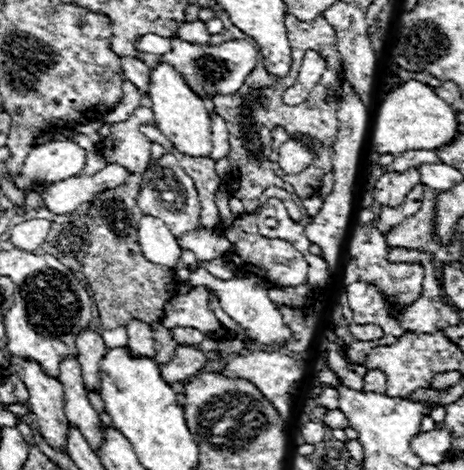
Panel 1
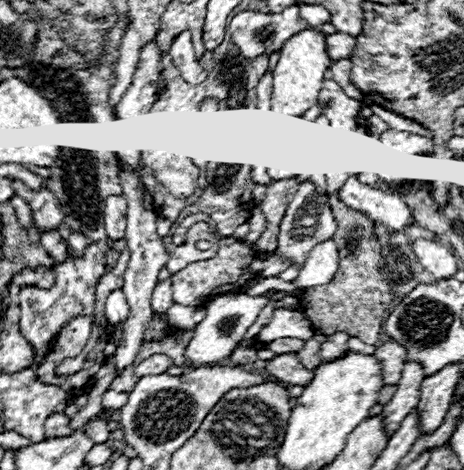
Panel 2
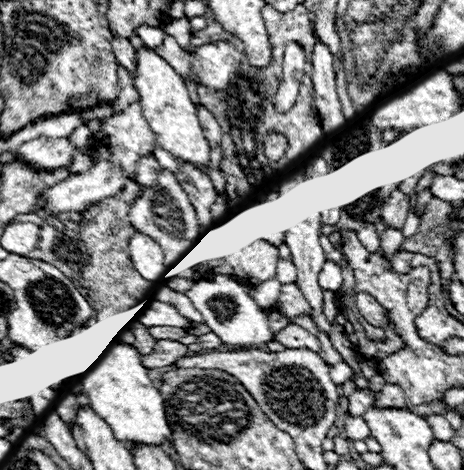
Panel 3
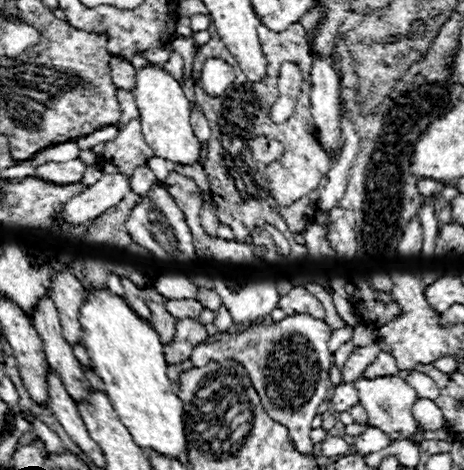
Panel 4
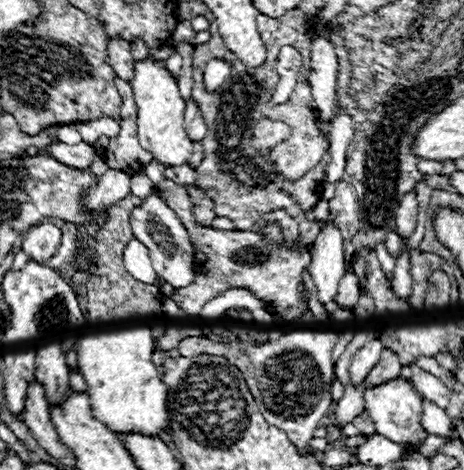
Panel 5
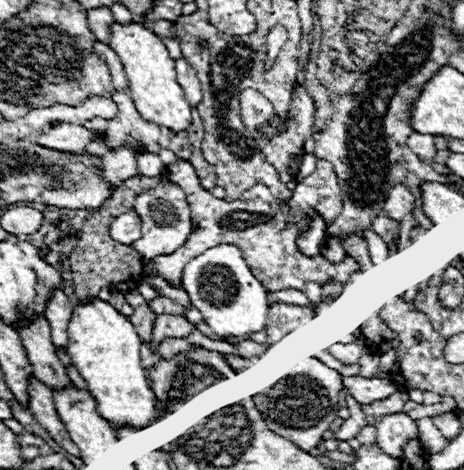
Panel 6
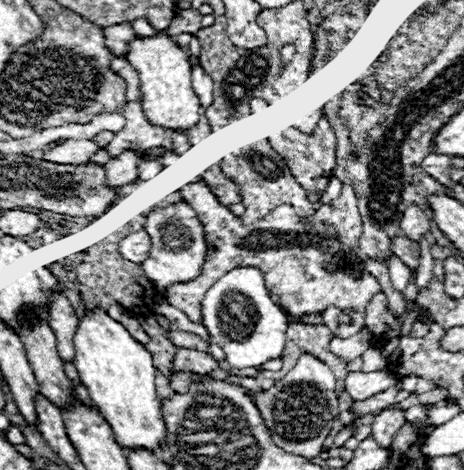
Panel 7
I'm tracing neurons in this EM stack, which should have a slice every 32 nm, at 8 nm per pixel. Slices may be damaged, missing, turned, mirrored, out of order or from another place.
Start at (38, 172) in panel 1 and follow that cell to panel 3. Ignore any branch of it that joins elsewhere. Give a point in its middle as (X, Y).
(45, 155)

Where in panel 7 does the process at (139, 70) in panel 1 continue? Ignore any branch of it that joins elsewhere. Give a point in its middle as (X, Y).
(119, 37)

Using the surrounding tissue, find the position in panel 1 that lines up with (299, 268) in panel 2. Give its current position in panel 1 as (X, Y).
(178, 247)

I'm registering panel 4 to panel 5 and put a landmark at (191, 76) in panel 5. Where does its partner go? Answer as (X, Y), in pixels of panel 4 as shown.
(192, 74)

